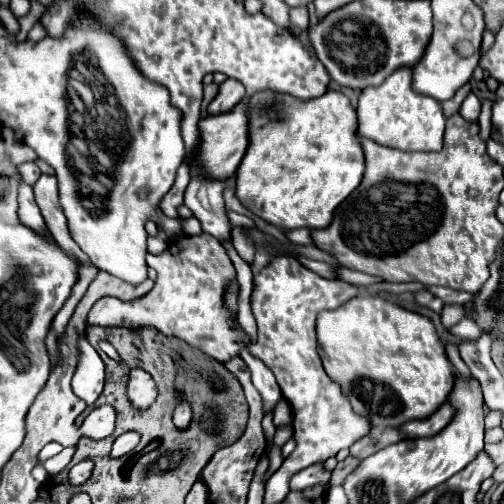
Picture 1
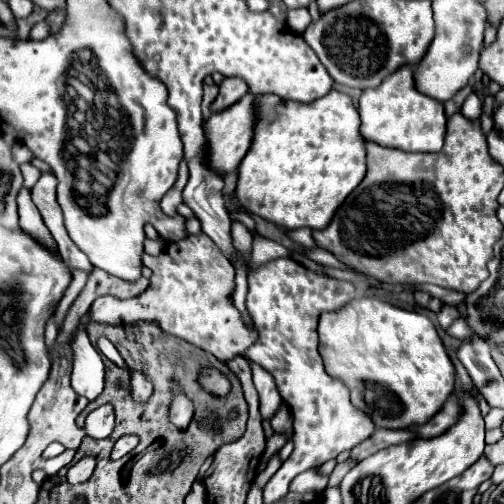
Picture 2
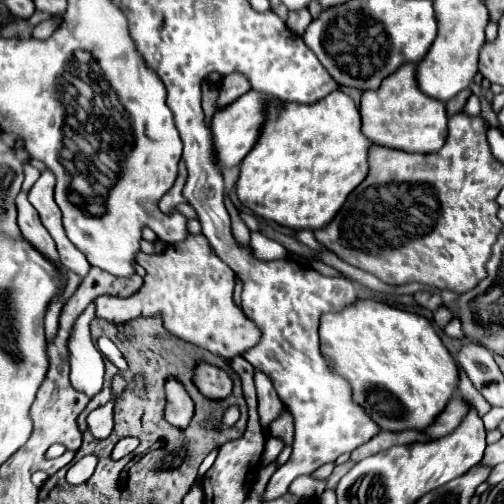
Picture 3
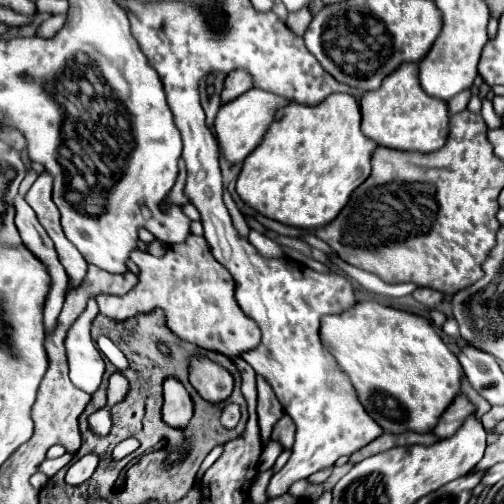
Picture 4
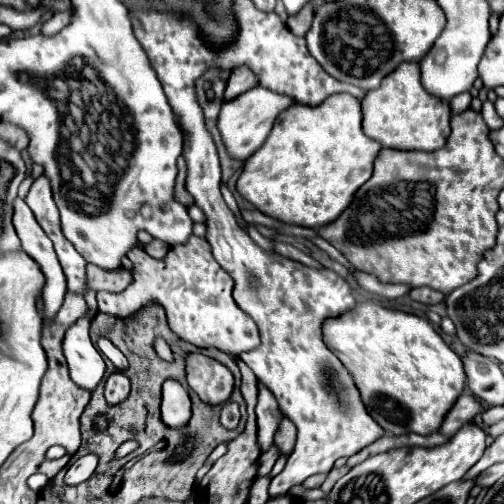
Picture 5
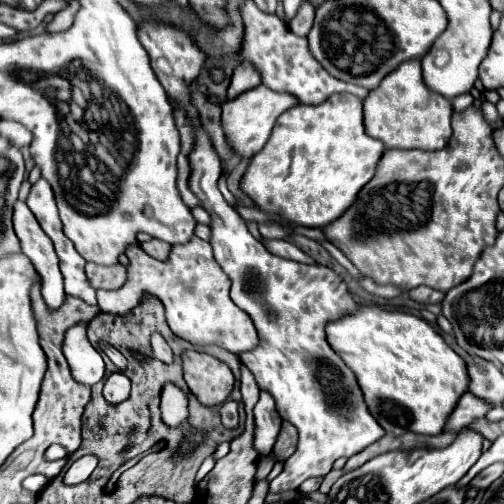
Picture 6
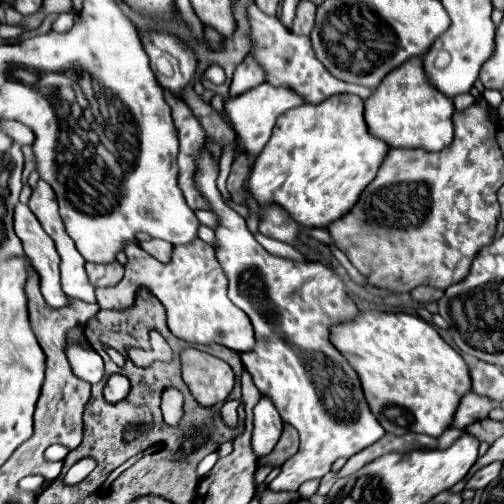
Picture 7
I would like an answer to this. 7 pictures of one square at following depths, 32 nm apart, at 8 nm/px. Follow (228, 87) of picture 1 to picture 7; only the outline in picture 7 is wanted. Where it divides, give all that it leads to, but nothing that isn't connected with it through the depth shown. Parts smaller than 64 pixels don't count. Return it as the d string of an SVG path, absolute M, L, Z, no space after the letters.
M246 56L234 72L230 96L238 96L250 88L256 88L262 82L264 82L264 68L260 68L260 64L256 64L256 60L252 60L252 56Z

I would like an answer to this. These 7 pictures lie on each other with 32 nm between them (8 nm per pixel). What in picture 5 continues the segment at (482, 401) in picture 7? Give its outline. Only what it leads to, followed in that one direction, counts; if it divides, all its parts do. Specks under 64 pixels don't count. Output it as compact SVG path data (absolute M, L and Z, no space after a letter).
M464 392L464 394L456 400L456 404L454 404L452 410L448 412L448 416L444 418L444 424L442 424L440 432L446 434L446 436L454 436L464 424L472 422L472 420L474 420L476 416L480 416L482 412L484 412L482 404L480 404L476 398L472 398L470 392Z

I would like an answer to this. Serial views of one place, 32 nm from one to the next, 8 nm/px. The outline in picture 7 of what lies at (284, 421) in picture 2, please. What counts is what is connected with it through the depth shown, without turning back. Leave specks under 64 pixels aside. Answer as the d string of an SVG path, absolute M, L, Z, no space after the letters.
M284 424L284 432L282 432L278 444L274 446L274 450L272 450L268 456L264 456L264 458L260 460L260 464L262 464L262 466L272 466L272 468L276 468L276 466L282 466L282 464L284 464L288 458L292 458L296 452L298 452L298 432L296 432L296 428Z

